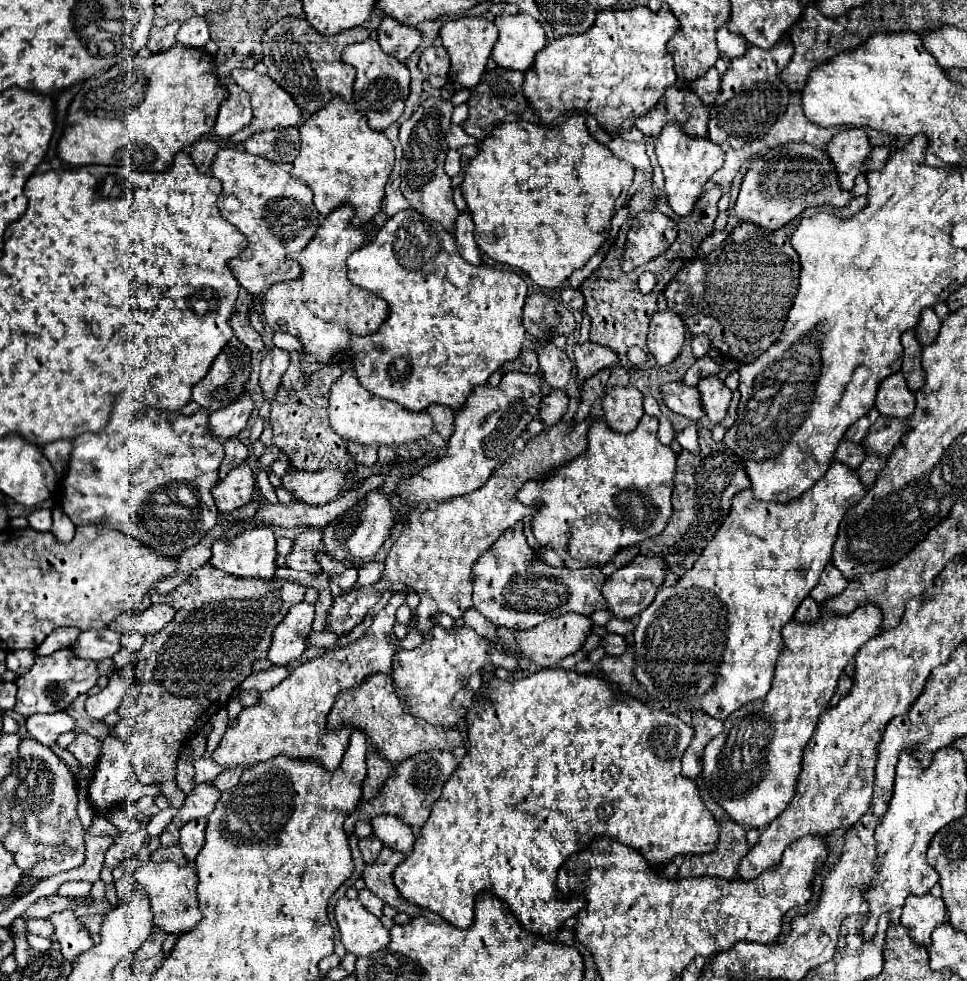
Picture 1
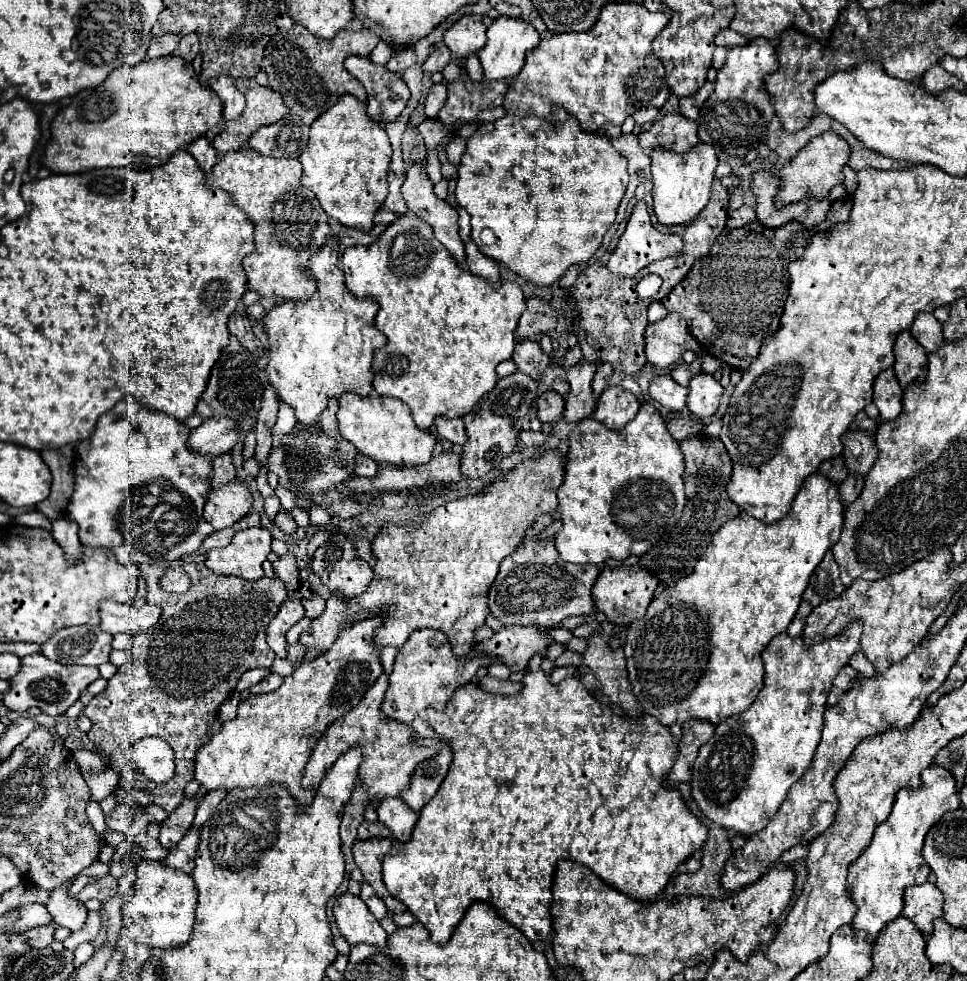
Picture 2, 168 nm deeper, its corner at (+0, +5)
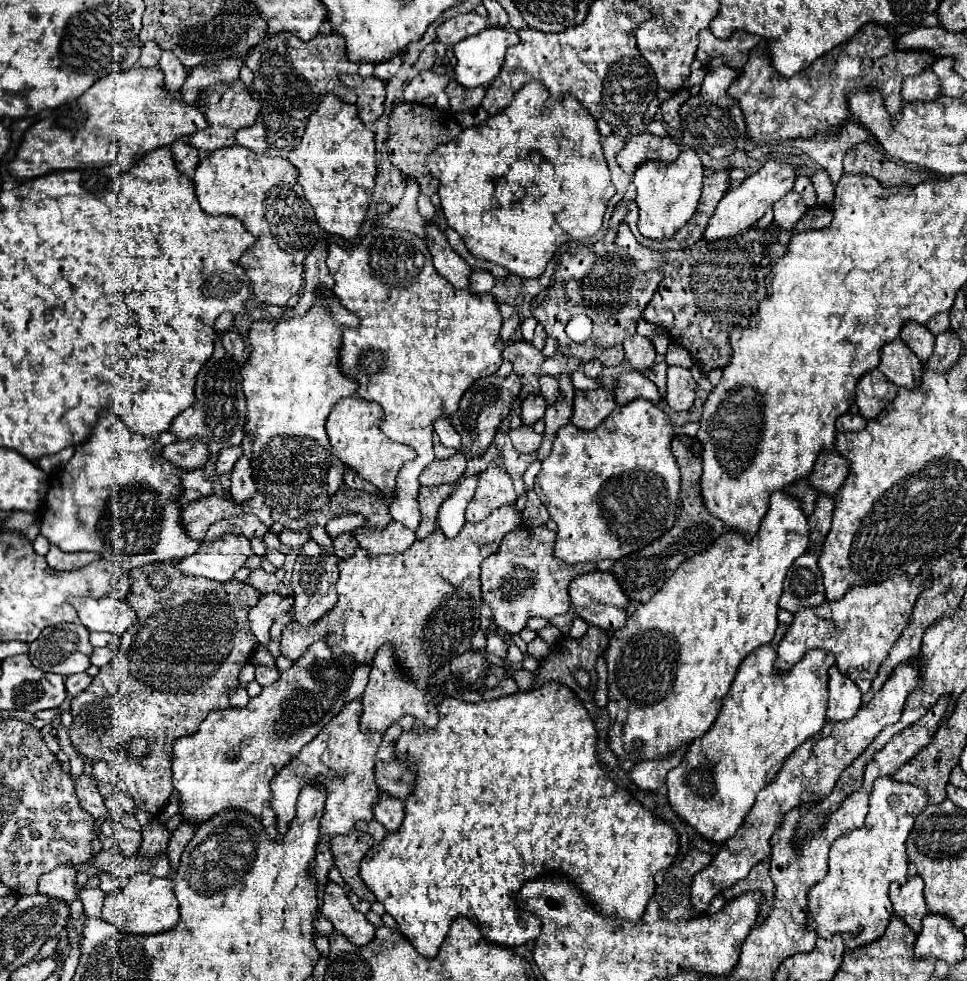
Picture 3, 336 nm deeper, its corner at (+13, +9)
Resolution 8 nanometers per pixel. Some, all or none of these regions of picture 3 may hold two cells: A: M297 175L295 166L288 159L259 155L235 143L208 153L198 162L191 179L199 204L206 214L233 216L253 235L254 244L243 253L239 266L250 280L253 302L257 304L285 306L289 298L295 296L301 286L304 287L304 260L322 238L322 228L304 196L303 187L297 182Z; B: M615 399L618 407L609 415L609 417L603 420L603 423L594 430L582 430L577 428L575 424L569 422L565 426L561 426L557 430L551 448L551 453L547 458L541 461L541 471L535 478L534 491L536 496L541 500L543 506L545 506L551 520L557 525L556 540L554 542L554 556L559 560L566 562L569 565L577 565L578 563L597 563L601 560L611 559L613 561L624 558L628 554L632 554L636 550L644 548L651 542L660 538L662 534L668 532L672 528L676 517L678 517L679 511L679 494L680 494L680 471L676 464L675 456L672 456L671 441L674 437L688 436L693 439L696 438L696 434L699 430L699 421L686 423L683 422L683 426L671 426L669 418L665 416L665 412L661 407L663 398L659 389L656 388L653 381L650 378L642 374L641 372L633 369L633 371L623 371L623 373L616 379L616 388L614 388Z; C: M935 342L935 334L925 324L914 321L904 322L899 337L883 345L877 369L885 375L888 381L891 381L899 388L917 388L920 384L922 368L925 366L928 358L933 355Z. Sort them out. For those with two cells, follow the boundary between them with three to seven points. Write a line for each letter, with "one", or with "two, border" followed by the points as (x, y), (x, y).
A: one
B: two, border (619, 406), (639, 396), (645, 397), (652, 403), (660, 406)
C: two, border (899, 336), (911, 350), (924, 364)

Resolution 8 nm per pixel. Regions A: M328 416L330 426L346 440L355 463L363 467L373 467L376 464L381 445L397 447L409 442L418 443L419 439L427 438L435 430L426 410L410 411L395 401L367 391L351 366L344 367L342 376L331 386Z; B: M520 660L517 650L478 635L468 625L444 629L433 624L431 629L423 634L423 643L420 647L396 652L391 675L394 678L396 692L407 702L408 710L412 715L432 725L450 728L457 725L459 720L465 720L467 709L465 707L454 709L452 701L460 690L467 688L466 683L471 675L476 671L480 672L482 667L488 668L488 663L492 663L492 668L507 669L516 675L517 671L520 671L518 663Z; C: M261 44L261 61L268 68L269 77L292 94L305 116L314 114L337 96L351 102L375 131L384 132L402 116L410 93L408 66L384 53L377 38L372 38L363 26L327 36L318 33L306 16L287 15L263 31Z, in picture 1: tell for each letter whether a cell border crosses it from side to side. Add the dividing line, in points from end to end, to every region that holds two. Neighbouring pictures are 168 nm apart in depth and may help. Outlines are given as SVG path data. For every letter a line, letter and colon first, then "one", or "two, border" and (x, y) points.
A: two, border (347, 442), (354, 441), (377, 448)
B: one
C: two, border (370, 36), (364, 40), (350, 43), (341, 53), (341, 58), (354, 70), (351, 101)

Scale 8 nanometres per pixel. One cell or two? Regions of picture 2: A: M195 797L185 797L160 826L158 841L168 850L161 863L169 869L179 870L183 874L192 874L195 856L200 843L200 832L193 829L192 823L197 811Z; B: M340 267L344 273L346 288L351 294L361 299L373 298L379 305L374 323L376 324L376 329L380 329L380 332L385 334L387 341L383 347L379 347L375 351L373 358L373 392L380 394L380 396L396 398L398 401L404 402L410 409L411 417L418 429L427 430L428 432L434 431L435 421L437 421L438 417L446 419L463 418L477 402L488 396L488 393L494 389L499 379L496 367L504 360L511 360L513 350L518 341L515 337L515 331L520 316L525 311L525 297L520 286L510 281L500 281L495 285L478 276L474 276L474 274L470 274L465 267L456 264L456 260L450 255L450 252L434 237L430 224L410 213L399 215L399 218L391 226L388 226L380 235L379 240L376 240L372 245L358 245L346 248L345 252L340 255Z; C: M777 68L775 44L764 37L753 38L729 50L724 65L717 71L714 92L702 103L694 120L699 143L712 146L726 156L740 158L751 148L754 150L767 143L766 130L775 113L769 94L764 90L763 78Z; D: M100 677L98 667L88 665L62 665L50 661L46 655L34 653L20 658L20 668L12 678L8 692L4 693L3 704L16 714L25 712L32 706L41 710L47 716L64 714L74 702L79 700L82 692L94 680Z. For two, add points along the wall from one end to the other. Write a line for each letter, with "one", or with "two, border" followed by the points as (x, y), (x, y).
A: two, border (191, 826), (176, 844), (167, 849)
B: one
C: one
D: one

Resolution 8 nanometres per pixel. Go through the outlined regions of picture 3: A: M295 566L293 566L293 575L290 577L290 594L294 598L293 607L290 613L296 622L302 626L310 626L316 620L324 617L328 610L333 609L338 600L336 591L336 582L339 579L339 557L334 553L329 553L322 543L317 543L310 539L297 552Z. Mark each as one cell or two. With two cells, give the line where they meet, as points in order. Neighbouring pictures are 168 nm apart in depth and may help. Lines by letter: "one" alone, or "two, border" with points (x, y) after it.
A: one

